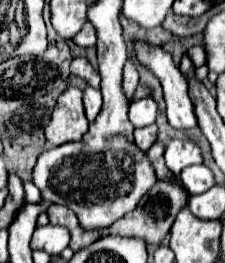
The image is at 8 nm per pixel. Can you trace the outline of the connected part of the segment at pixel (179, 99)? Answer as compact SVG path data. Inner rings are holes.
M135 44L137 58L145 64L161 82L163 96L167 104L167 120L169 126L179 128L195 128L197 118L193 112L193 104L187 94L187 80L181 76L179 68L173 64L171 54L163 48L151 48L147 44Z

